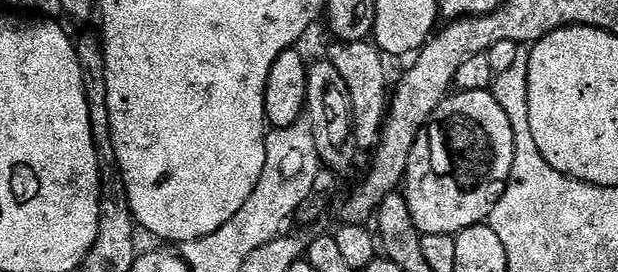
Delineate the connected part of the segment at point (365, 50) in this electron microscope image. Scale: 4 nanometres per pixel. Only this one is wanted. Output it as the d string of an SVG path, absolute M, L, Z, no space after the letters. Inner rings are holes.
M336 41L333 44L333 47L326 51L326 55L331 59L334 69L338 69L342 81L346 81L346 89L350 92L352 139L361 152L375 152L380 143L380 131L384 128L384 117L388 114L390 98L390 79L388 83L388 71L384 68L385 56L372 41L362 43Z

